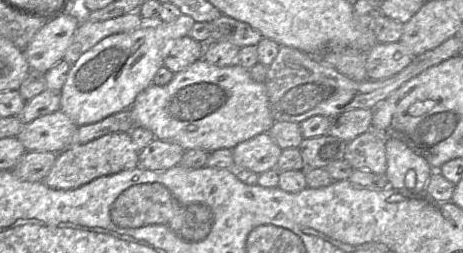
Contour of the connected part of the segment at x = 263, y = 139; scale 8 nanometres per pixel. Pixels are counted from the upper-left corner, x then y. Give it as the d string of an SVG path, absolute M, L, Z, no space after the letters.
M264 132L239 143L232 152L233 167L243 167L259 175L276 167L282 149Z

